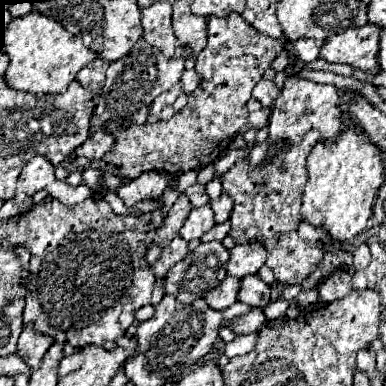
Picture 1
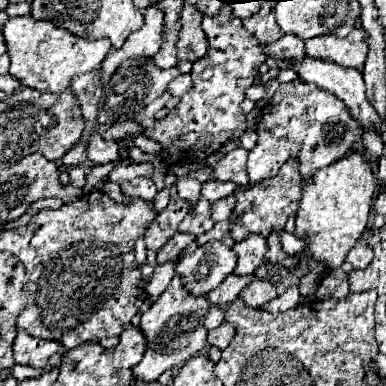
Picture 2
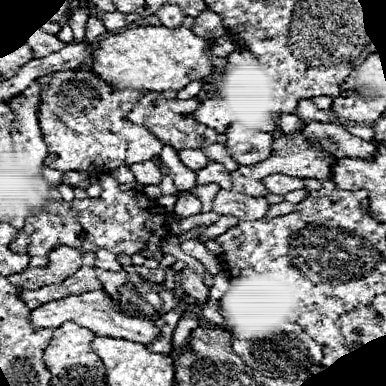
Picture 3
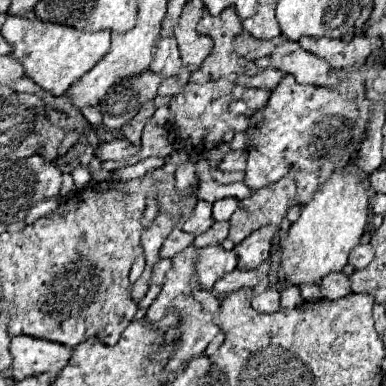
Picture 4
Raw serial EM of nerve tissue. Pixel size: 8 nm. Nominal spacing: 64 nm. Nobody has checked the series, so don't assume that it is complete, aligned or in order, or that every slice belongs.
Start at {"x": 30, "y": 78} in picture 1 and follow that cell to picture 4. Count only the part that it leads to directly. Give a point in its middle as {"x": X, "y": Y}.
{"x": 56, "y": 56}

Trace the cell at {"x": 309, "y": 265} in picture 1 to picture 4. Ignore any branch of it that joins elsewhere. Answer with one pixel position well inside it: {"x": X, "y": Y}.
{"x": 268, "y": 207}

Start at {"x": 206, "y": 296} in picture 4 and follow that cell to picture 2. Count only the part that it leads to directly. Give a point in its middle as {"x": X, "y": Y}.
{"x": 214, "y": 317}

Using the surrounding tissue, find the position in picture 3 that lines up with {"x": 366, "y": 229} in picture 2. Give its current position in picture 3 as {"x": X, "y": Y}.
{"x": 144, "y": 23}

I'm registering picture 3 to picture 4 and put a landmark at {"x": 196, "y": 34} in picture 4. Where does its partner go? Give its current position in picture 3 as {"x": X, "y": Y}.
{"x": 51, "y": 265}

